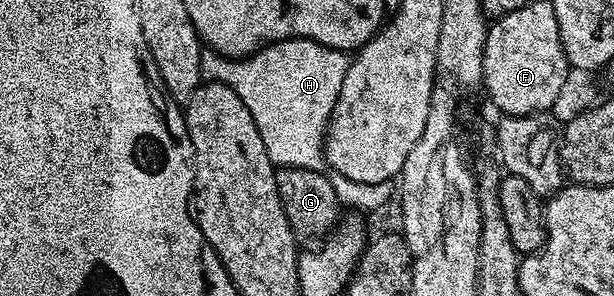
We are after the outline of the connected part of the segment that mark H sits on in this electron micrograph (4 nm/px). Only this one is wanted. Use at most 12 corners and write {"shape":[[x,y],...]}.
{"shape":[[276,40],[201,54],[245,102],[271,163],[324,167],[348,53]]}

